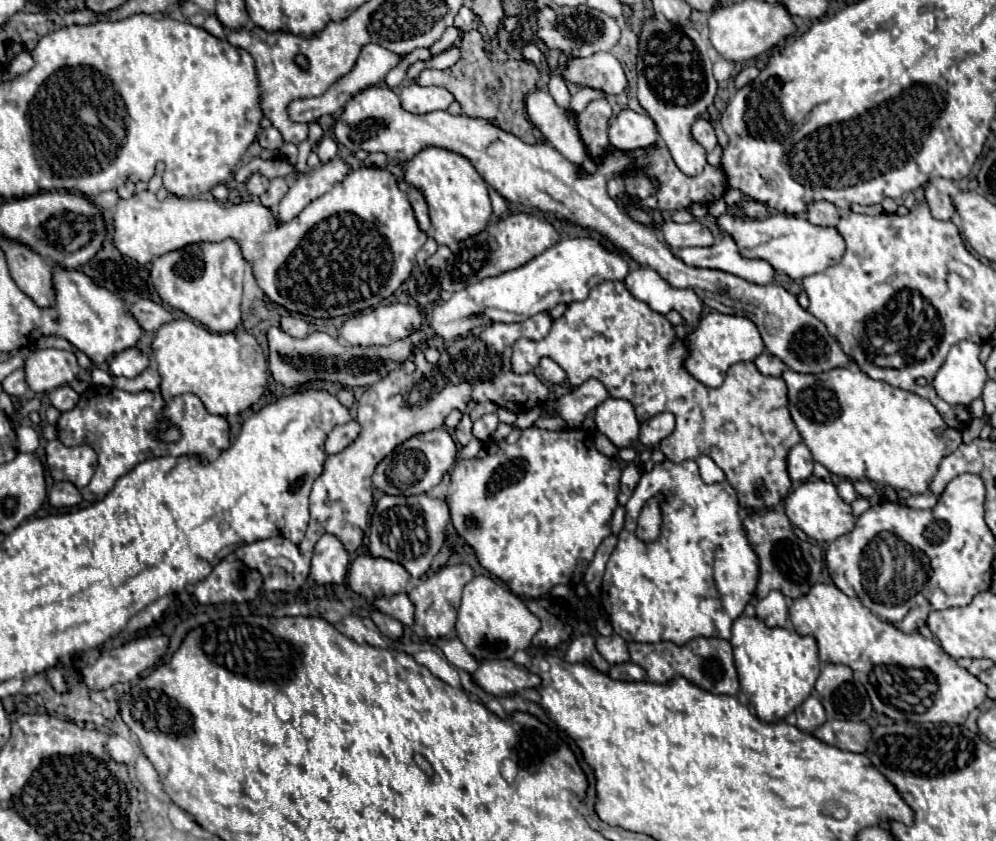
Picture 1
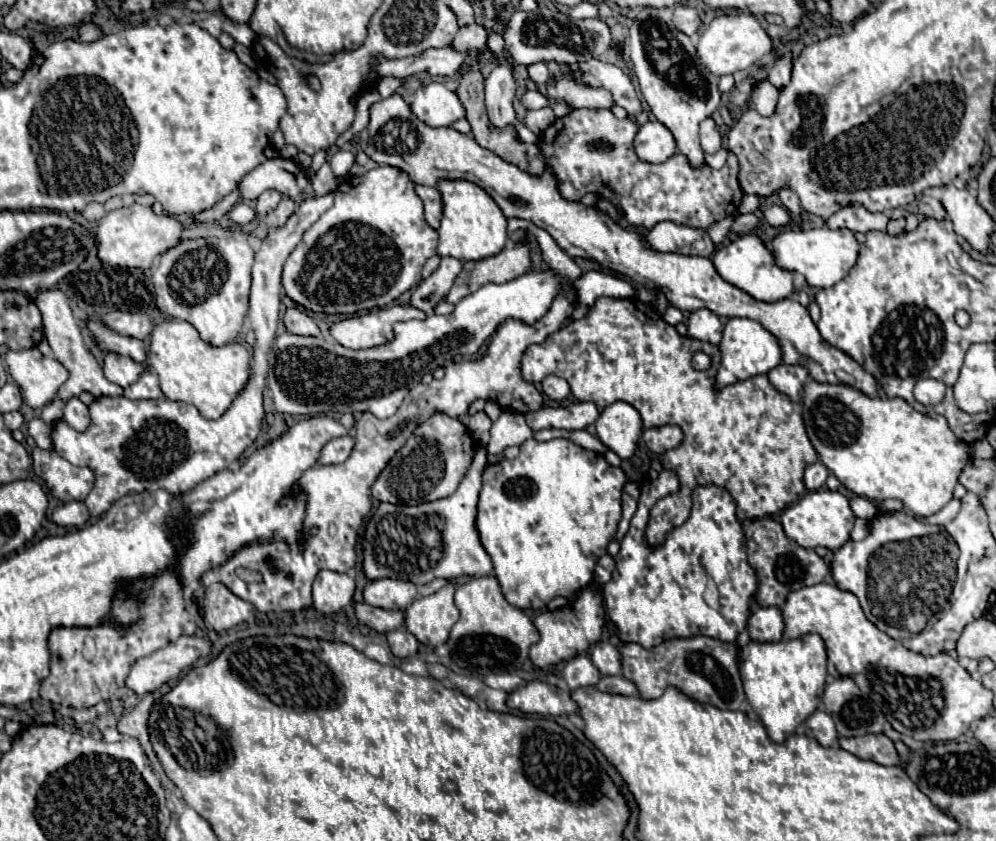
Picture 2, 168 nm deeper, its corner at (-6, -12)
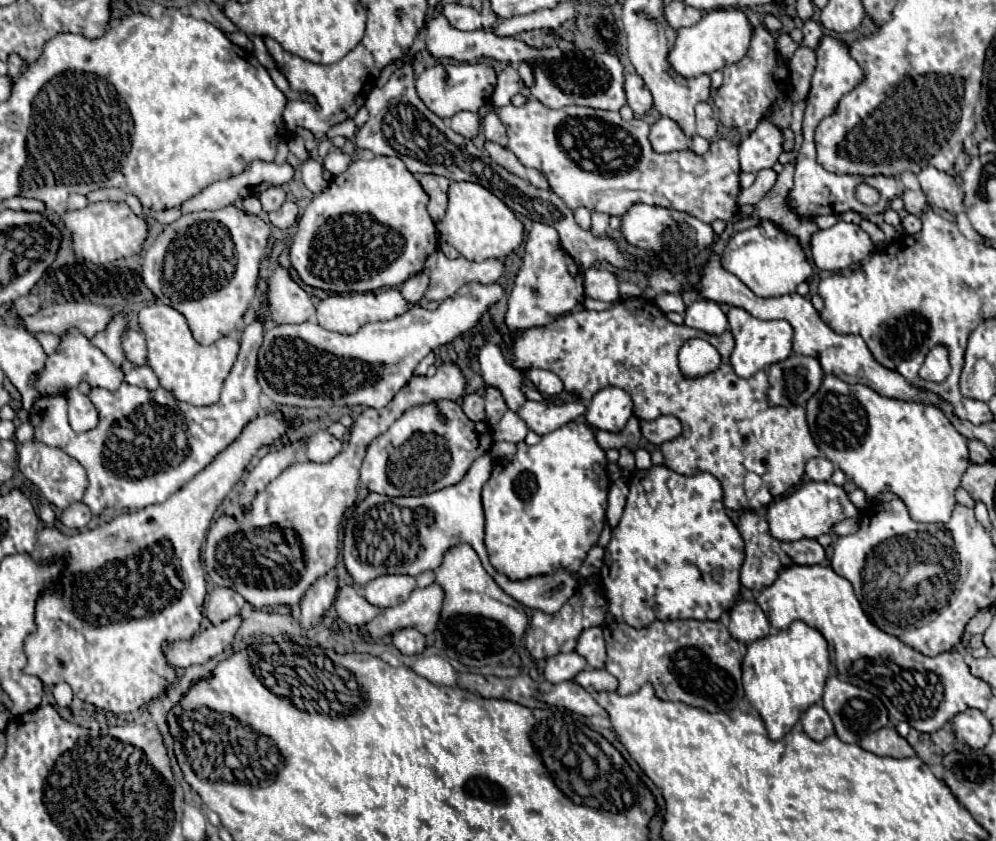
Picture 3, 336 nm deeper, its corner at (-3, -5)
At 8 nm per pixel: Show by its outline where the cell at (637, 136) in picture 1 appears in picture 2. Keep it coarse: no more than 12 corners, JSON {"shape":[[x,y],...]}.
{"shape":[[659,121],[639,125],[633,145],[647,163],[677,153],[671,131]]}

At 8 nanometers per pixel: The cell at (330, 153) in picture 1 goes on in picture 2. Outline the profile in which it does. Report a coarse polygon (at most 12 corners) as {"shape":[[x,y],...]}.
{"shape":[[341,151],[331,155],[329,165],[337,177],[345,177],[355,155]]}

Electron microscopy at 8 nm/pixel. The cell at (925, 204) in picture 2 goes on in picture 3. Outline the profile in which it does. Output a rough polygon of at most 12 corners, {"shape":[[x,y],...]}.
{"shape":[[906,190],[904,210],[920,216],[926,208],[922,190]]}

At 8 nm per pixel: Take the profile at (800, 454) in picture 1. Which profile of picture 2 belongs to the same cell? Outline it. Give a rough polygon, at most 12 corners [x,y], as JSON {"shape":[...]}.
{"shape":[[815,461],[805,469],[803,483],[809,491],[821,489],[829,469]]}

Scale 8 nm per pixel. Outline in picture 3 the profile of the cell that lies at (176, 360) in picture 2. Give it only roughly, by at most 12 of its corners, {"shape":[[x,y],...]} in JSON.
{"shape":[[166,304],[138,312],[148,366],[176,400],[210,406],[240,344],[192,338]]}

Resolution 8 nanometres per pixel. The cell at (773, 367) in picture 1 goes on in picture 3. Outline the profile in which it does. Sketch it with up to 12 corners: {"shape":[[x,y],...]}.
{"shape":[[818,358],[768,368],[770,406],[806,406],[824,378]]}

